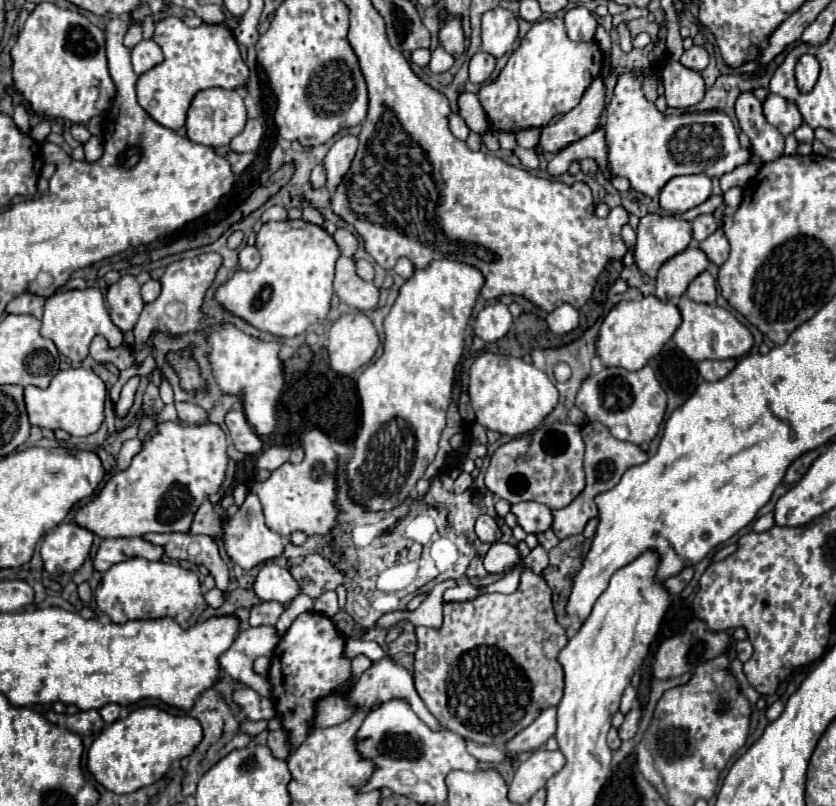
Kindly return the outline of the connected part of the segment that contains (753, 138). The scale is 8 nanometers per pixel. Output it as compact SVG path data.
M740 94L736 102L736 116L742 132L752 142L752 154L762 164L780 158L784 152L784 136L764 118L762 102L754 94Z

